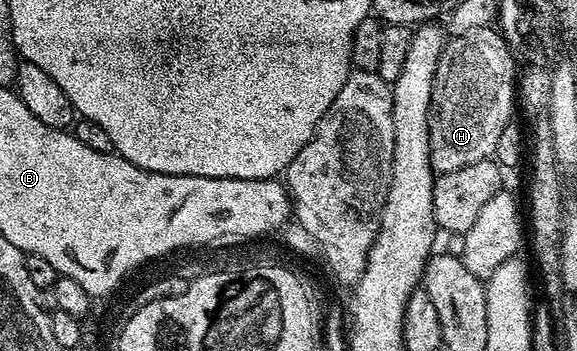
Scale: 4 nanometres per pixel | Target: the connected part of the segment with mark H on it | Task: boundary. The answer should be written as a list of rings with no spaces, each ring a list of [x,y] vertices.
[[[493,26],[450,37],[435,68],[429,115],[429,155],[437,174],[492,159],[499,135],[514,121],[515,66],[510,43]]]

